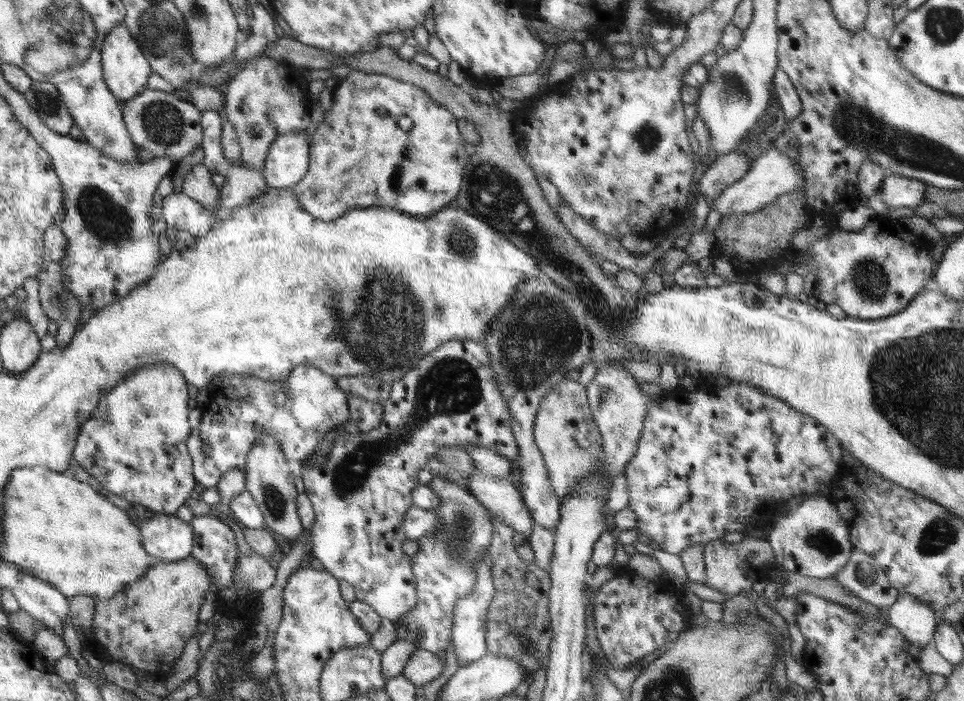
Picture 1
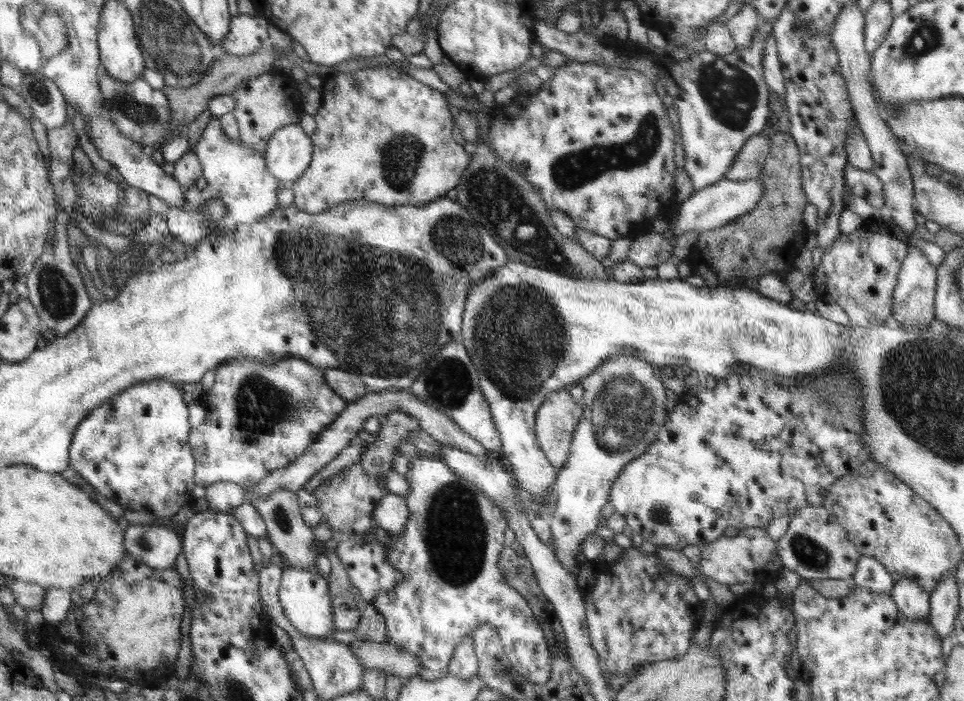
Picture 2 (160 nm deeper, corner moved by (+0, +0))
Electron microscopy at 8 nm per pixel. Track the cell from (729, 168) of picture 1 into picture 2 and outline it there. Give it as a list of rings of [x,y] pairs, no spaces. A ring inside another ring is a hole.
[[[761,133],[752,136],[742,146],[724,178],[735,181],[757,178],[768,159],[769,152],[770,140],[767,136]]]

